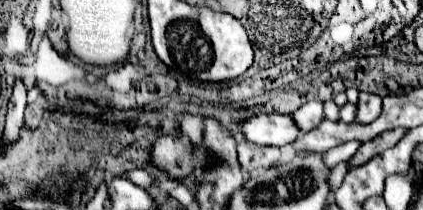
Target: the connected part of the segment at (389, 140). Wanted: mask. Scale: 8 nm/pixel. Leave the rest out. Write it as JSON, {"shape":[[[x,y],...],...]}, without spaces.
{"shape":[[[391,129],[391,131],[387,131],[387,133],[381,133],[379,137],[375,137],[375,139],[363,143],[363,145],[357,149],[357,153],[351,157],[349,165],[355,167],[355,165],[367,163],[371,157],[377,157],[379,153],[383,153],[383,151],[395,147],[395,145],[403,139],[405,133],[407,133],[405,129]]]}

